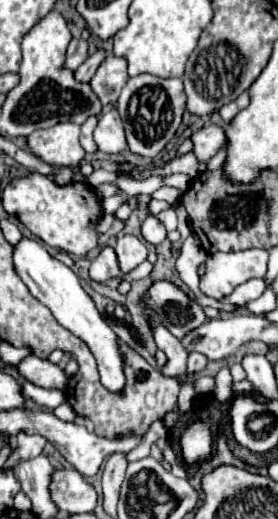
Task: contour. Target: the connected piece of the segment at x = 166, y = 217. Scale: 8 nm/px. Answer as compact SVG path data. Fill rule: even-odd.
M171 207L165 209L165 211L161 211L161 213L157 215L157 219L167 227L167 231L177 229L177 215L175 215L175 211L173 211Z

